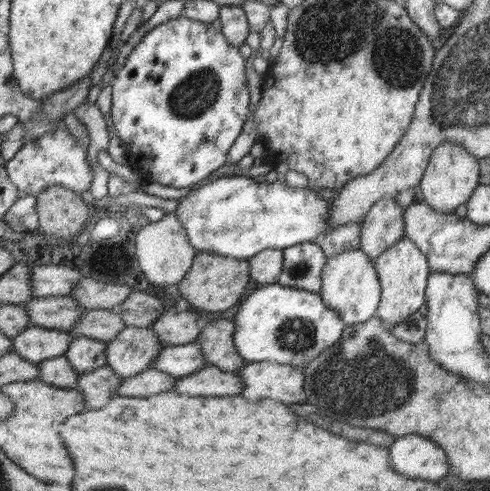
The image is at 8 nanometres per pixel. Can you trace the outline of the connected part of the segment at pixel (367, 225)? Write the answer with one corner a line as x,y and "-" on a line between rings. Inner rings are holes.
387,197
374,202
363,218
360,250
371,262
404,237
403,211
395,199

